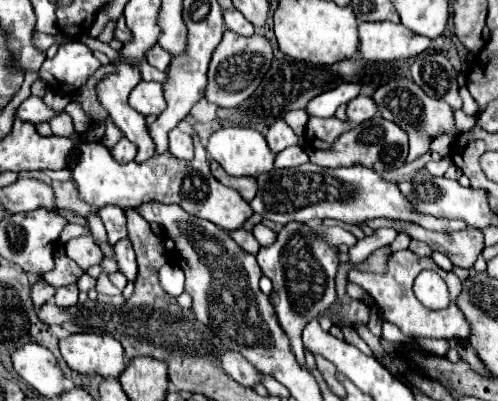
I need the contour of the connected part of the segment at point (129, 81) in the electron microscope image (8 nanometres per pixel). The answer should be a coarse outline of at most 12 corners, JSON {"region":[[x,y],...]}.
{"region":[[114,62],[118,72],[98,84],[100,104],[138,154],[154,156],[144,116],[128,104],[142,78],[134,66]]}

